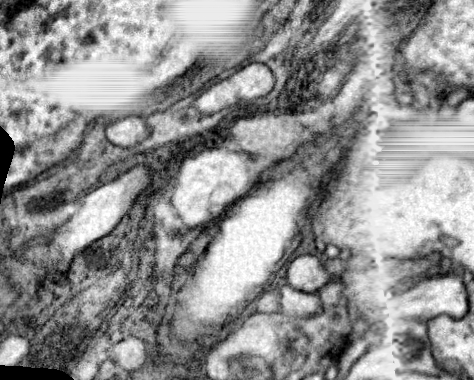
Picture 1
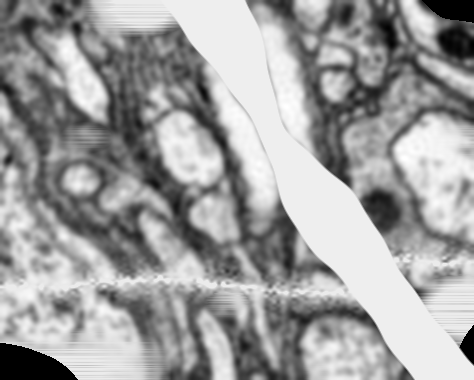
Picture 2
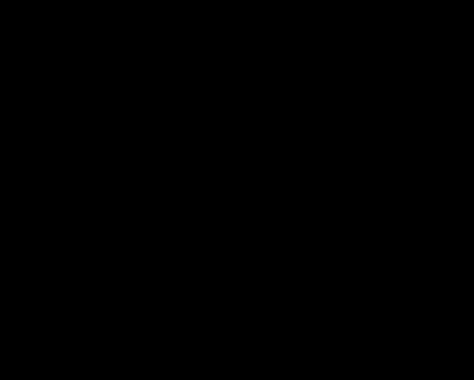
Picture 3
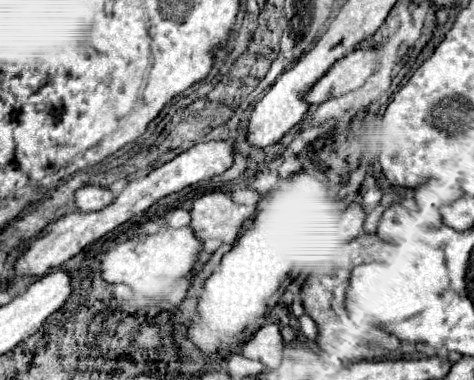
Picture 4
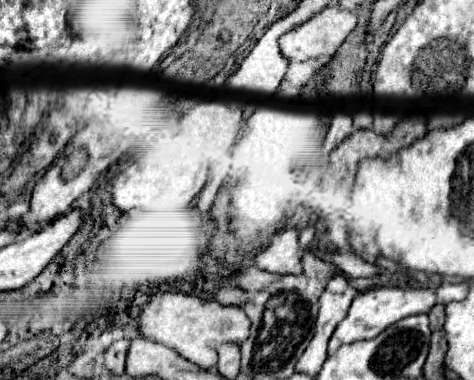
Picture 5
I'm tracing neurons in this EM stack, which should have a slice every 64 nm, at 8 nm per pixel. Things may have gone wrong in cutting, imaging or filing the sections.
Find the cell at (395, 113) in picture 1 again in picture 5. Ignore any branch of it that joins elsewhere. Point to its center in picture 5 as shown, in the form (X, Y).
(342, 125)

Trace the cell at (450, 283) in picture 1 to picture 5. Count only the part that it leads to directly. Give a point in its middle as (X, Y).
(372, 311)

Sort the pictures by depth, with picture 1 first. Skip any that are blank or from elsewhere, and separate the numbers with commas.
1, 2, 4, 5

